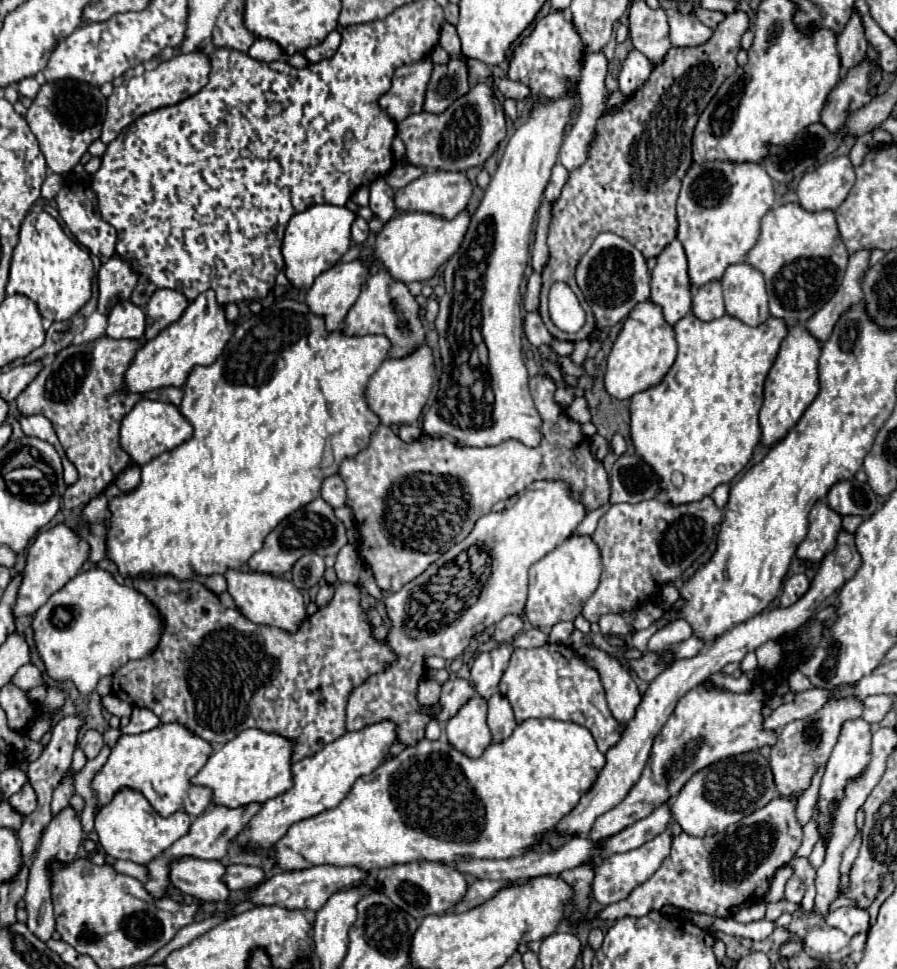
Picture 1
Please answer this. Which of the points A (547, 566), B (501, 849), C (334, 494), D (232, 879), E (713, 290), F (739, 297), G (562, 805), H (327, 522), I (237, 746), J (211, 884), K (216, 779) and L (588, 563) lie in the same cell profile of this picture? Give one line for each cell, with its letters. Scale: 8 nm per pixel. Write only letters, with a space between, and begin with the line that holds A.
A L
B G
C
D
E
F
H
I K
J

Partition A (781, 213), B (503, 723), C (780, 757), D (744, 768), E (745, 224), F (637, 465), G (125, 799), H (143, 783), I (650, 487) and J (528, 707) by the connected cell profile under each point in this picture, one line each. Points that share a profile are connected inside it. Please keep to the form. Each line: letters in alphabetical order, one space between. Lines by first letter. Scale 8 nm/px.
A
B
C
D
E
F I
G
H
J

